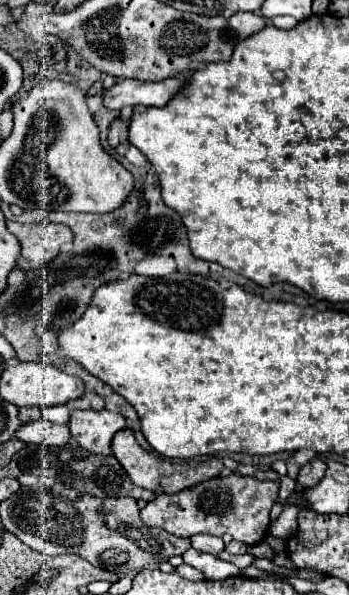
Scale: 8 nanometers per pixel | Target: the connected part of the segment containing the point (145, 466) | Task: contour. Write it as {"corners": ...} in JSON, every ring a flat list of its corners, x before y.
{"corners":[[128,428,116,432,112,444,114,444,114,456,120,462,120,466,126,470,128,478,132,480,132,484,136,484,140,488,146,488,146,490,152,490,154,494,176,494,176,492,188,488,192,484,198,484,198,482,204,482,204,480,210,480,210,478,220,476,220,472,224,468,222,460,218,460,218,458,202,460,194,468,192,468,192,462,170,462,170,460,162,460,162,458,146,452,136,442,134,432,128,430]]}

